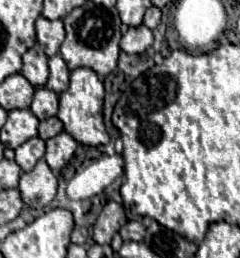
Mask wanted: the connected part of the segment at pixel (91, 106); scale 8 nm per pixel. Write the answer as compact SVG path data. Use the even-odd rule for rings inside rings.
M74 69L70 73L70 87L60 93L58 97L60 107L58 107L58 119L64 125L64 131L70 133L80 145L90 145L90 147L98 147L98 145L106 145L110 141L106 129L104 129L104 121L102 121L102 103L104 103L104 85L98 79L98 75L92 69Z

